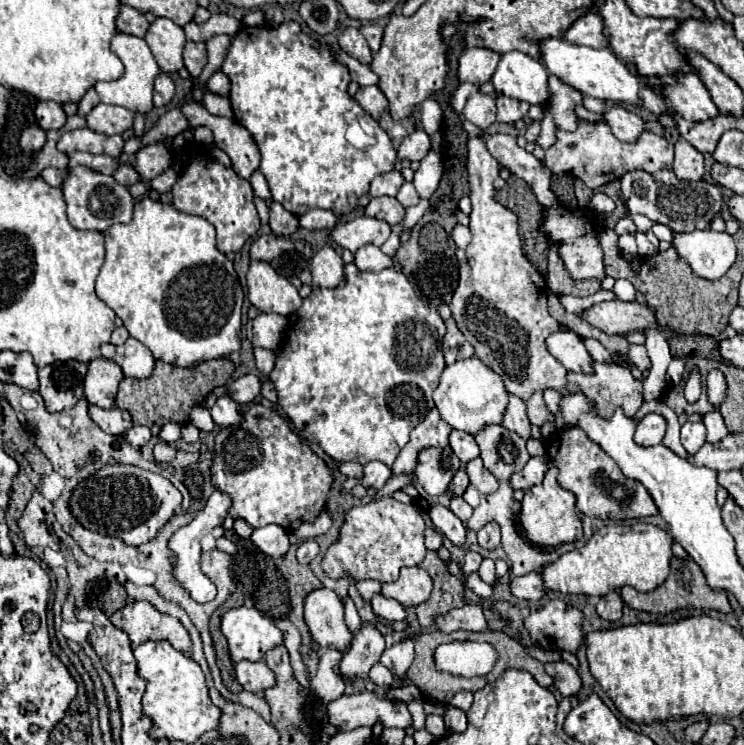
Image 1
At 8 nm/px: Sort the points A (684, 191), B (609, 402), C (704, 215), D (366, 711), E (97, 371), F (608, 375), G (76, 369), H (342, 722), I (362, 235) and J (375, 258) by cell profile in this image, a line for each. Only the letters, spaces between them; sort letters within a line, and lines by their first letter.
A C
B F
D H
E
G
I
J

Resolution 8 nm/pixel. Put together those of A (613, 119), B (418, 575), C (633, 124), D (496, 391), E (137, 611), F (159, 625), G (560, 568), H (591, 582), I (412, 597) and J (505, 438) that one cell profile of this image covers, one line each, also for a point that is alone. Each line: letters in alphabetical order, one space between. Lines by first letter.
A C
B I
D
E F
G H
J

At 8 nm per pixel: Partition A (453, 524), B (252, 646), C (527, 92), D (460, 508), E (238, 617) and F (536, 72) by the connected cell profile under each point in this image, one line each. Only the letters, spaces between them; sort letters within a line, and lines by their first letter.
A
B E
C F
D

